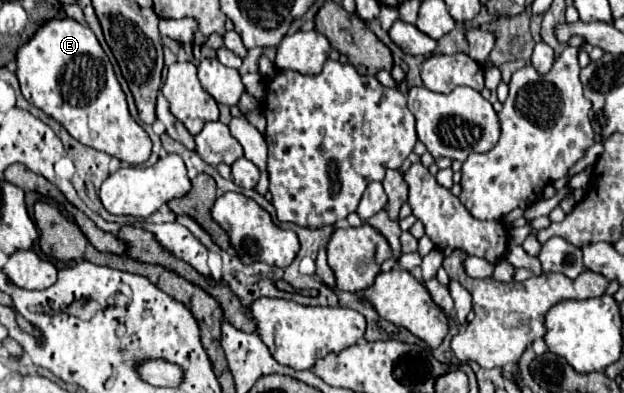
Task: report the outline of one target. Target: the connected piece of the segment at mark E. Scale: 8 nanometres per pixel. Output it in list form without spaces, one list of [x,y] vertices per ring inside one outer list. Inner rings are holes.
[[[52,19],[18,49],[16,61],[16,75],[26,101],[56,119],[74,139],[130,165],[148,161],[152,141],[130,117],[114,67],[88,25],[74,19]]]

